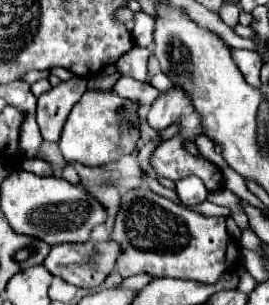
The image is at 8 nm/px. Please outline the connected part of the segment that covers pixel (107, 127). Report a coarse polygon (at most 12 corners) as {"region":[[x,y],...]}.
{"region":[[85,91],[59,149],[105,167],[139,145],[139,103]]}

